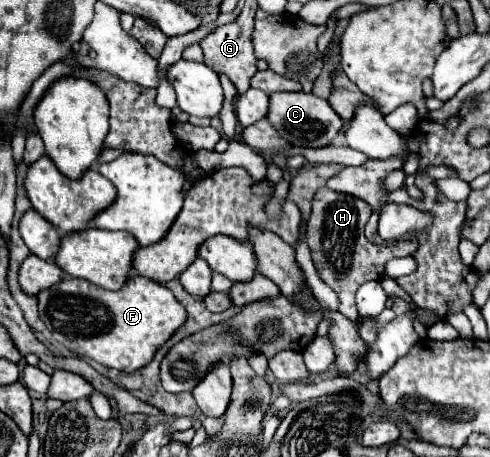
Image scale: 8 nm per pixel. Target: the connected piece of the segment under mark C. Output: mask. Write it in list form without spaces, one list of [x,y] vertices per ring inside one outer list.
[[[303,91],[271,95],[267,119],[279,131],[279,135],[283,135],[291,145],[297,145],[297,147],[325,147],[333,141],[333,137],[343,127],[343,121],[325,99]]]

